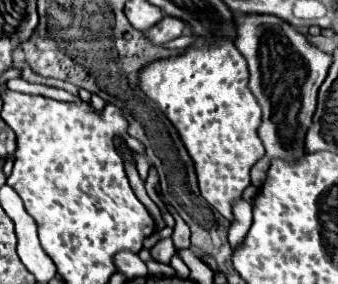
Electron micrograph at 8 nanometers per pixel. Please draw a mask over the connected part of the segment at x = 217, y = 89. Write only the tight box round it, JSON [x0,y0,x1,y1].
[139,36,265,222]

